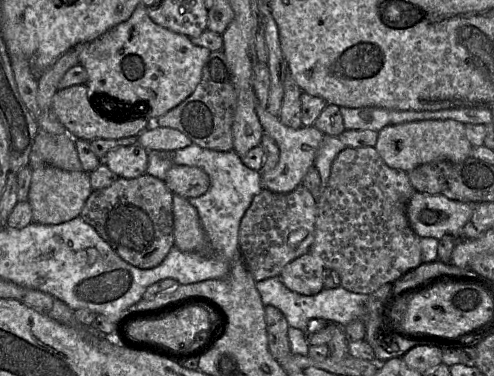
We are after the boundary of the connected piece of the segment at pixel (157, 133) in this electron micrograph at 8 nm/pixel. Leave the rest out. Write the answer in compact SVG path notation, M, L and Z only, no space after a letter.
M170 127L144 130L138 135L138 144L147 151L160 150L174 152L192 145L185 134Z

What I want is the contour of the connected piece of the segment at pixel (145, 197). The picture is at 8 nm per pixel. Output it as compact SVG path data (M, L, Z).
M144 173L137 178L119 178L106 188L92 191L79 216L85 223L92 226L125 262L140 269L151 269L161 264L175 246L172 202L173 193L165 182Z

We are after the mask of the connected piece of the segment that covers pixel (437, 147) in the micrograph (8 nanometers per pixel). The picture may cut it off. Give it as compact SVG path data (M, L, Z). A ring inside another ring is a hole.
M451 119L421 120L386 126L379 131L375 147L389 167L408 173L419 165L430 162L463 162L471 157L473 149L466 137L465 124Z

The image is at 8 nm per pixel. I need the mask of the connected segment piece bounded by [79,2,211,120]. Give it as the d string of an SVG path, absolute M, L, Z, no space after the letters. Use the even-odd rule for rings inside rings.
M142 2L128 20L83 45L79 65L87 72L86 86L93 106L97 104L92 98L107 95L111 98L99 103L107 110L129 115L140 106L147 111L141 117L149 120L163 116L194 92L210 54L209 49L192 44L188 36L153 22Z

